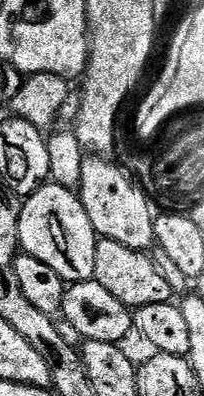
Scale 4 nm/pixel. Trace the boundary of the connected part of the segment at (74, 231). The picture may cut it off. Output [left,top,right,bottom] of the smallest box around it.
[19,184,97,284]

